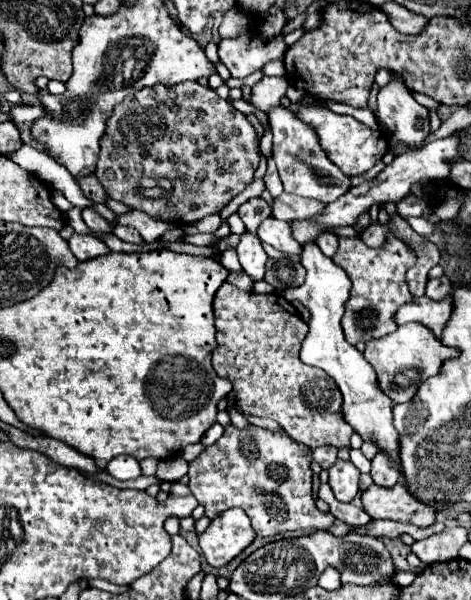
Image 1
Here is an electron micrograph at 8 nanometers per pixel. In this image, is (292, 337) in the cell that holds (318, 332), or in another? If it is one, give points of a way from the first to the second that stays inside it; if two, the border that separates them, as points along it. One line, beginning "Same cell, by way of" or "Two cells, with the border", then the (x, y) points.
Two cells, with the border (306, 321), (309, 325), (309, 331), (300, 349), (300, 359), (307, 366), (314, 366), (324, 370), (333, 378), (342, 394), (342, 408)

